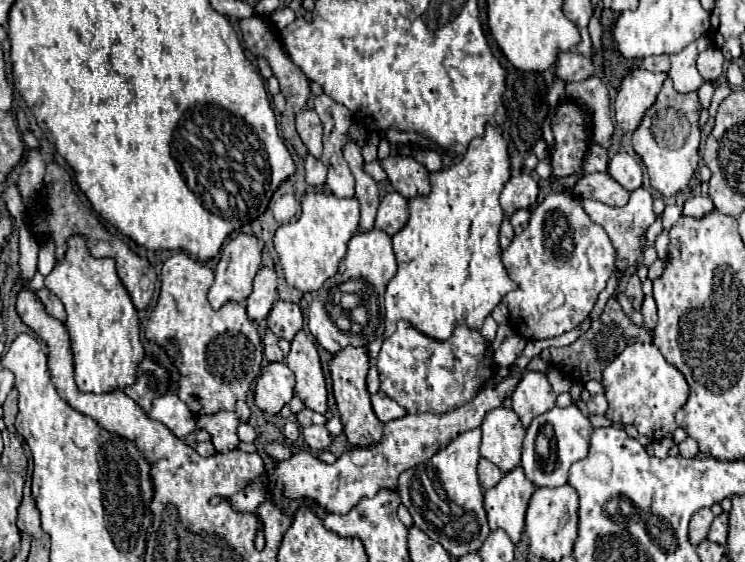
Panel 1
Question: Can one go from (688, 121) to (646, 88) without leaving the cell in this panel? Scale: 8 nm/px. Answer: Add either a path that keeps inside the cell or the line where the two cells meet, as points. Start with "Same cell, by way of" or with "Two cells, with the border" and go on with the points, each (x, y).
Two cells, with the border (633, 133), (640, 126), (645, 113), (656, 103), (658, 94), (667, 77)

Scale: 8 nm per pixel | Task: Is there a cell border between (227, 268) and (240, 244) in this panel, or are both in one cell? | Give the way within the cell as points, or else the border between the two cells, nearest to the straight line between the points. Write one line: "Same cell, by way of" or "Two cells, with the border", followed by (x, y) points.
Same cell, by way of (236, 258)

